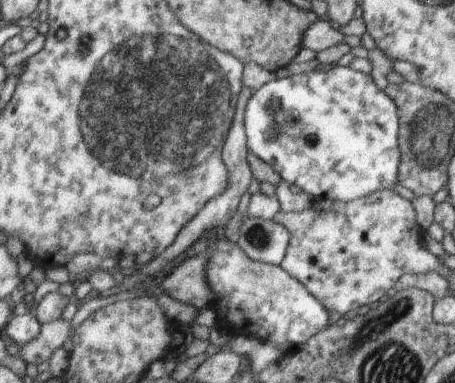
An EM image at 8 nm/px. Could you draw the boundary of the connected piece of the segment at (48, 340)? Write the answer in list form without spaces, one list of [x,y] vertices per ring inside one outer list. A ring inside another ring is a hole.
[[[62,318],[40,326],[40,334],[25,345],[17,357],[25,361],[27,366],[36,367],[52,358],[52,355],[68,340],[71,334],[69,321]]]

